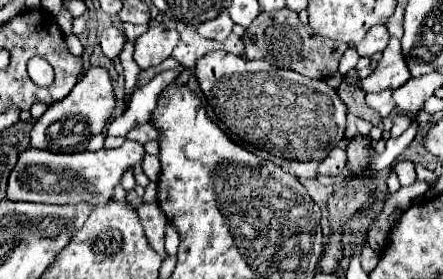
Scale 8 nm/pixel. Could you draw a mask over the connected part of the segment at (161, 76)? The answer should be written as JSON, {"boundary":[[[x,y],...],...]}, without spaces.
{"boundary":[[[177,67],[177,69],[171,69],[171,71],[163,71],[163,73],[157,73],[147,85],[143,85],[141,89],[135,89],[133,95],[131,95],[131,101],[129,101],[129,109],[113,119],[107,127],[107,135],[113,135],[113,137],[123,137],[127,135],[129,129],[133,129],[135,125],[139,123],[147,123],[149,117],[151,117],[151,111],[155,109],[157,105],[157,97],[159,93],[167,87],[167,83],[171,83],[175,79],[175,75],[179,75],[185,67]]]}

